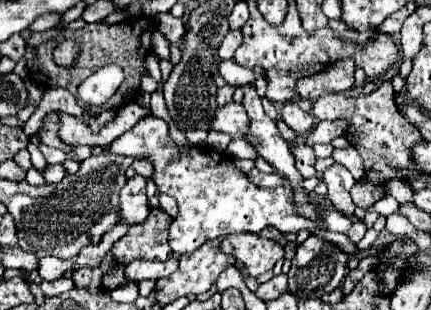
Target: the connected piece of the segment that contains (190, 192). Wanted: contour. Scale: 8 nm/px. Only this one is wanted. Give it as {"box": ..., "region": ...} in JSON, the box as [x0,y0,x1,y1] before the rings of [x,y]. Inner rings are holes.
{"box":[108,114,352,254],"region":[[[152,114],[140,118],[130,130],[118,136],[110,146],[108,152],[132,156],[132,158],[148,158],[154,164],[154,182],[158,192],[170,194],[178,202],[178,216],[170,224],[170,248],[176,254],[190,254],[206,240],[224,238],[236,232],[260,232],[266,226],[276,226],[280,232],[296,234],[298,230],[332,230],[348,234],[352,226],[352,218],[338,210],[316,206],[318,218],[306,218],[298,214],[294,204],[292,188],[278,186],[278,188],[258,188],[254,186],[246,174],[242,174],[230,162],[230,156],[218,150],[196,150],[192,148],[188,154],[180,154],[176,144],[168,136],[168,124],[162,118]],[[176,156],[176,162],[172,158]],[[212,160],[216,160],[212,164]]]}

